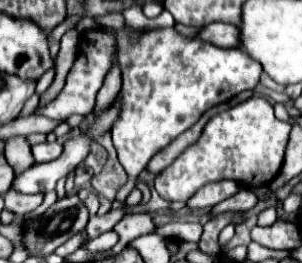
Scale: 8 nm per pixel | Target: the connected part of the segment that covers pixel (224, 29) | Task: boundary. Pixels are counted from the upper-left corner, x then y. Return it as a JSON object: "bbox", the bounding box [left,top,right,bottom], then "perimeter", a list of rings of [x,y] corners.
{"bbox":[200,24,240,48],"perimeter":[[[206,24],[200,28],[202,40],[210,40],[210,44],[220,48],[238,48],[240,44],[240,30],[232,24]]]}

